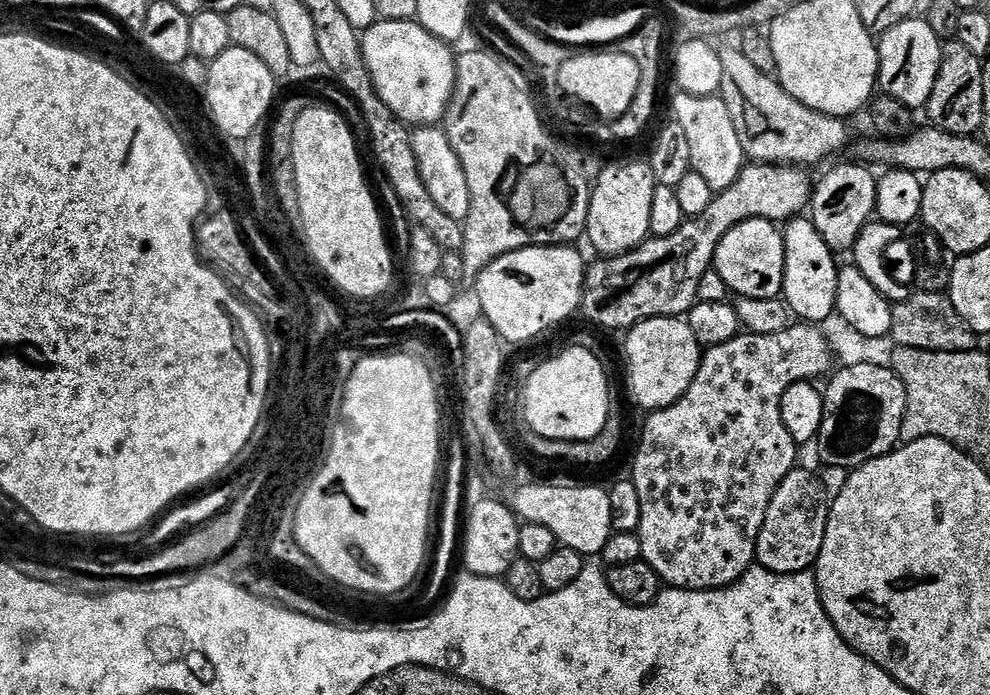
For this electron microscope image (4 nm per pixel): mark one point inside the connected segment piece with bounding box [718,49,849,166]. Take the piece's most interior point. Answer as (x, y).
(774, 127)

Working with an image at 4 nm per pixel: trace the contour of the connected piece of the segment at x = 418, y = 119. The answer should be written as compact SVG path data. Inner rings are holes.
M377 19L362 36L365 64L373 78L373 86L382 102L393 111L397 119L408 126L436 126L448 115L448 103L456 89L457 57L445 41L430 34L415 19L392 21Z

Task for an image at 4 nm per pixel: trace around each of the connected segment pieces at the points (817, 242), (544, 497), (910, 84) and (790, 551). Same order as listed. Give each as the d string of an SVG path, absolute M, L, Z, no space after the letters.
M793 218L783 225L784 237L784 290L782 299L793 317L807 322L812 316L831 321L836 312L836 287L838 286L837 257L826 246L822 234L812 225L811 219Z
M524 484L510 499L510 507L523 523L538 523L554 534L557 545L576 550L585 558L603 553L613 535L609 489L584 484L581 488L567 488L564 484Z
M927 19L903 20L901 24L879 37L878 47L880 50L879 87L908 108L923 109L927 105L930 94L934 90L934 82L938 78L942 47L942 41L931 29Z
M797 466L779 484L767 508L766 521L763 523L759 538L756 540L757 563L772 573L798 573L811 569L821 552L822 542L825 540L826 522L831 508L831 497L828 496L821 480L812 472Z

